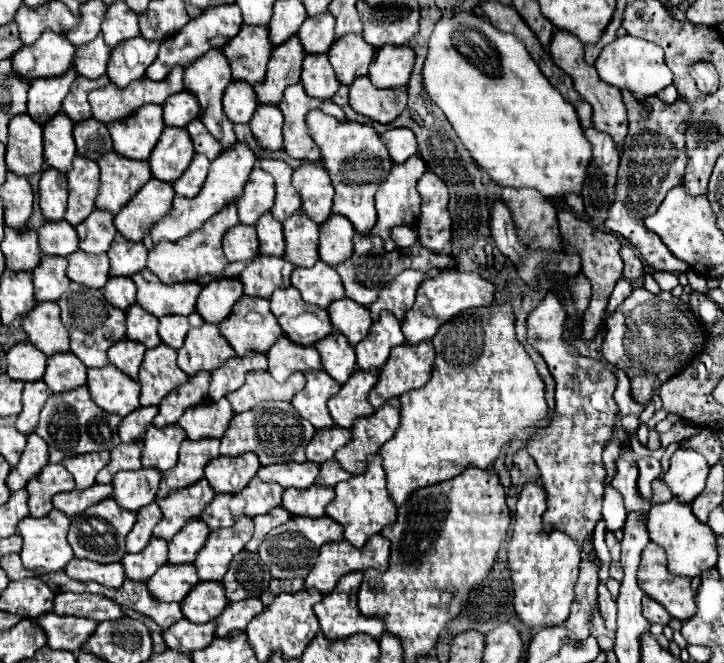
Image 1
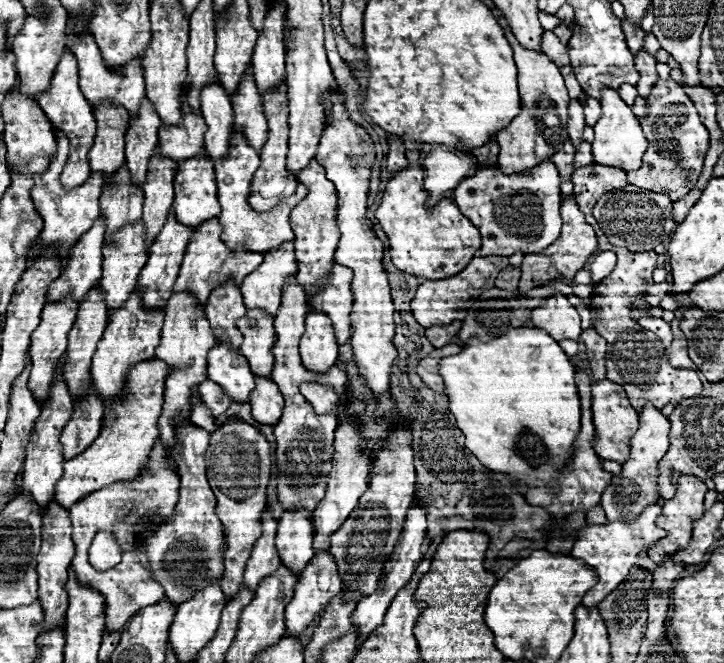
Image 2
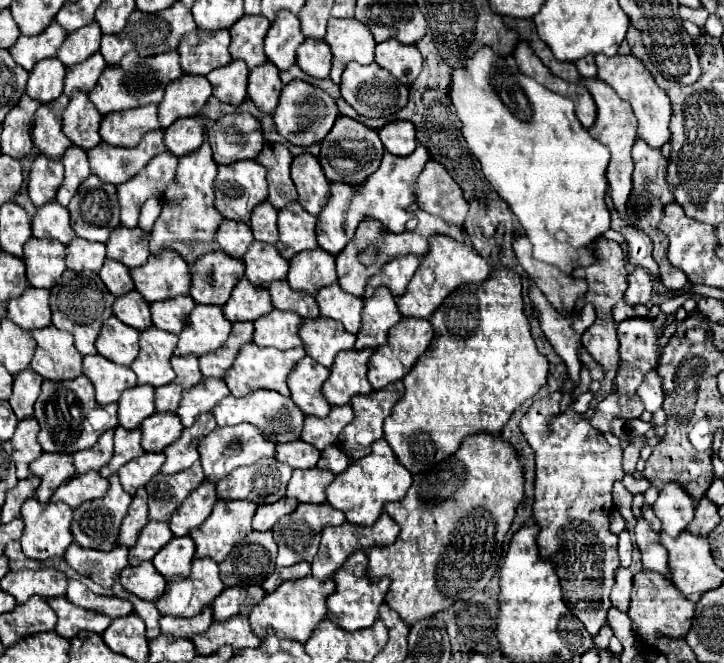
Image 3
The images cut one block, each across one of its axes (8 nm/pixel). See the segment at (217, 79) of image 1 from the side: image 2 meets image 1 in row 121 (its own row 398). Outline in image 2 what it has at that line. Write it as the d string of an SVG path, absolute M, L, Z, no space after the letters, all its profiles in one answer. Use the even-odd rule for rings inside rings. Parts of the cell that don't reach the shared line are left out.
M210 380L202 382L200 388L198 388L198 392L204 398L204 404L212 412L212 416L224 414L230 408L230 404L232 404L232 400L222 392L222 388L218 384L210 382Z

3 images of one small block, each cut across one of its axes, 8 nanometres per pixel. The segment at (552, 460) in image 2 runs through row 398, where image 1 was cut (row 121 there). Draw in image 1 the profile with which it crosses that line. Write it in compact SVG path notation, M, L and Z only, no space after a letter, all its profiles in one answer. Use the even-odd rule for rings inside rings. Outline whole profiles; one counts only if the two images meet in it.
M462 12L454 18L442 16L432 32L422 74L424 88L432 102L442 108L470 156L496 184L534 188L550 200L560 200L568 192L582 194L582 184L592 162L592 146L582 132L572 104L548 84L546 76L540 72L538 64L532 62L524 44L520 44L516 36L500 32L478 14Z

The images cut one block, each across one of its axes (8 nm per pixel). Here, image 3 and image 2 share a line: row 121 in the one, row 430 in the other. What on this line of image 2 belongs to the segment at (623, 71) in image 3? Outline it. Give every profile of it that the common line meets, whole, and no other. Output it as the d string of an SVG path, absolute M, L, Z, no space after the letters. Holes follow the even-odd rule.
M644 404L638 418L640 418L640 426L638 426L638 432L630 440L630 456L622 464L622 472L618 476L612 476L610 490L606 490L602 494L600 504L602 504L608 520L632 520L638 516L638 512L642 512L650 504L656 504L656 500L660 498L658 490L656 490L658 462L664 458L664 454L668 450L670 422L652 404Z

